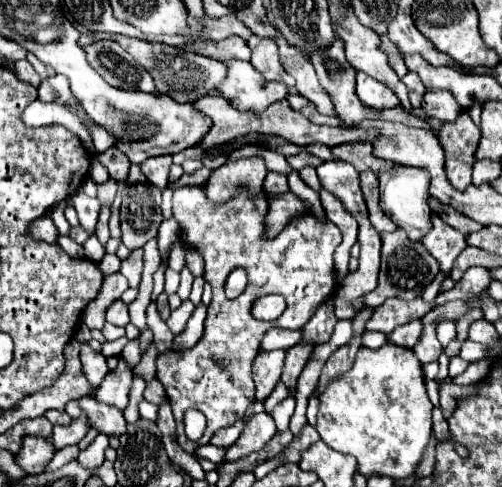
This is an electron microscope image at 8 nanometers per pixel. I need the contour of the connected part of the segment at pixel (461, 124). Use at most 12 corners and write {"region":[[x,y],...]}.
{"region":[[465,111],[443,123],[445,173],[459,191],[471,185],[479,127]]}

